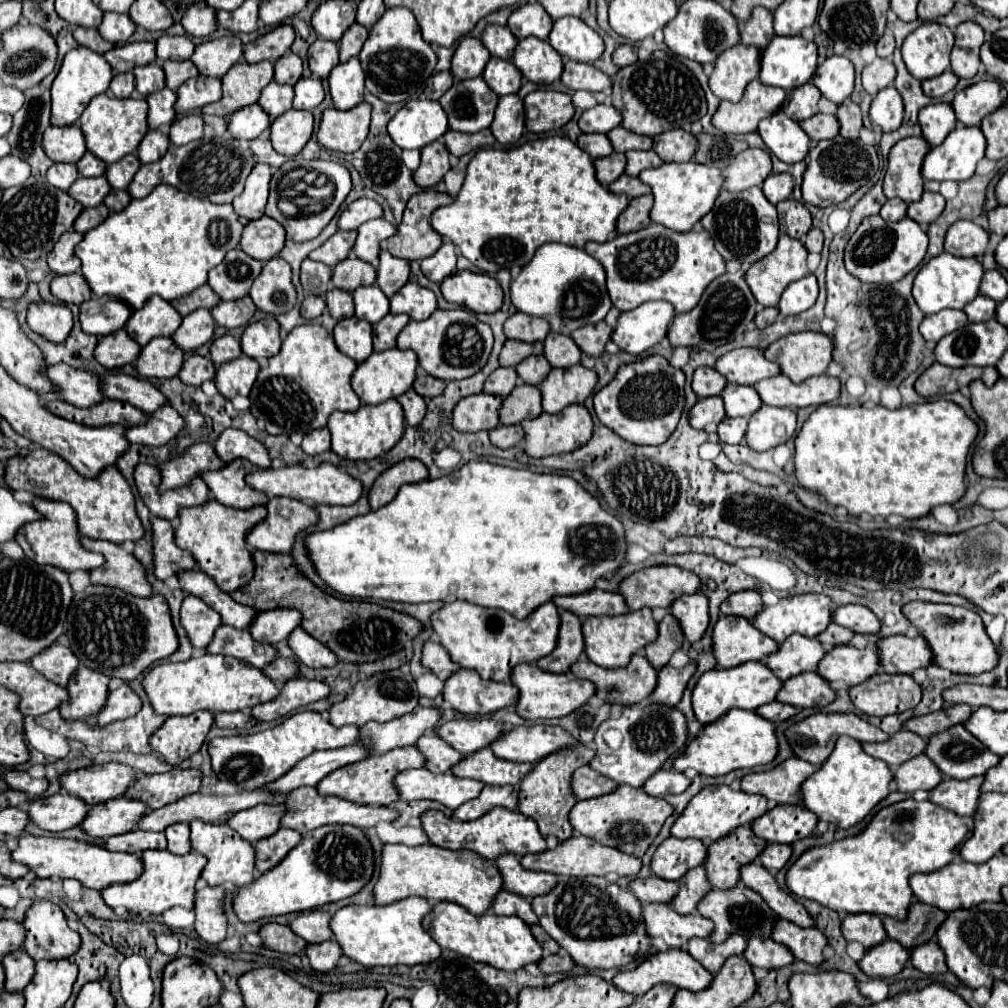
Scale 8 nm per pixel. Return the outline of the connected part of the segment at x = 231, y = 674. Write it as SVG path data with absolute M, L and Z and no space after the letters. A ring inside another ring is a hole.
M192 656L186 662L164 662L154 666L144 682L146 696L162 716L188 716L196 710L210 712L230 712L230 710L246 710L250 706L268 702L276 698L278 686L262 674L260 668L244 664L232 656Z

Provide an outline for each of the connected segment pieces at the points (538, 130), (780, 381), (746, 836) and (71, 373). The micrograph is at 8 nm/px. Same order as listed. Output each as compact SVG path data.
M536 90L524 98L524 108L530 112L530 106L538 110L534 120L526 120L526 128L534 134L542 134L548 130L562 128L574 116L574 104L570 94L550 92L550 90Z
M784 374L756 382L754 386L764 404L786 406L786 408L804 408L820 406L836 400L840 396L840 380L836 376L812 376L802 384L794 384Z
M738 826L732 834L708 844L704 870L714 888L732 888L738 884L740 866L758 858L766 842L748 826Z
M54 364L46 366L42 372L56 386L54 394L68 404L86 408L104 400L98 390L98 378L88 370L72 370L68 364Z

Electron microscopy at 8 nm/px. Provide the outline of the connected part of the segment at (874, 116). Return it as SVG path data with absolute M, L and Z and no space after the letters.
M894 86L880 90L870 106L870 120L878 124L884 132L892 132L902 124L904 102Z

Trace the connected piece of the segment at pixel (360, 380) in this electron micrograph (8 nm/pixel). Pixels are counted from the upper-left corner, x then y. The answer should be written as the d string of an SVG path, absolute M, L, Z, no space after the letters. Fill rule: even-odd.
M392 348L384 352L372 352L362 364L358 364L358 370L352 376L352 388L364 404L374 406L390 398L398 398L400 394L410 390L416 380L416 368L418 368L418 356L412 350Z

